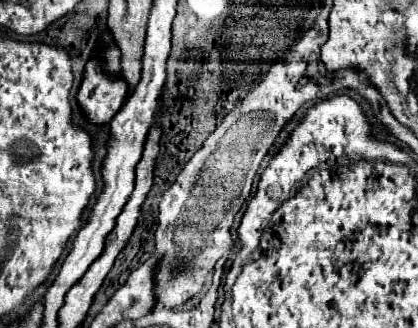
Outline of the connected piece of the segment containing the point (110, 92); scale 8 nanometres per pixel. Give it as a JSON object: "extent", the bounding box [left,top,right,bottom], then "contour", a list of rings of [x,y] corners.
{"extent":[77,59,127,125],"contour":[[[89,59],[77,93],[77,105],[83,117],[93,125],[105,125],[115,117],[125,97],[127,83],[123,79],[107,79],[107,75],[99,75],[95,59]]]}

